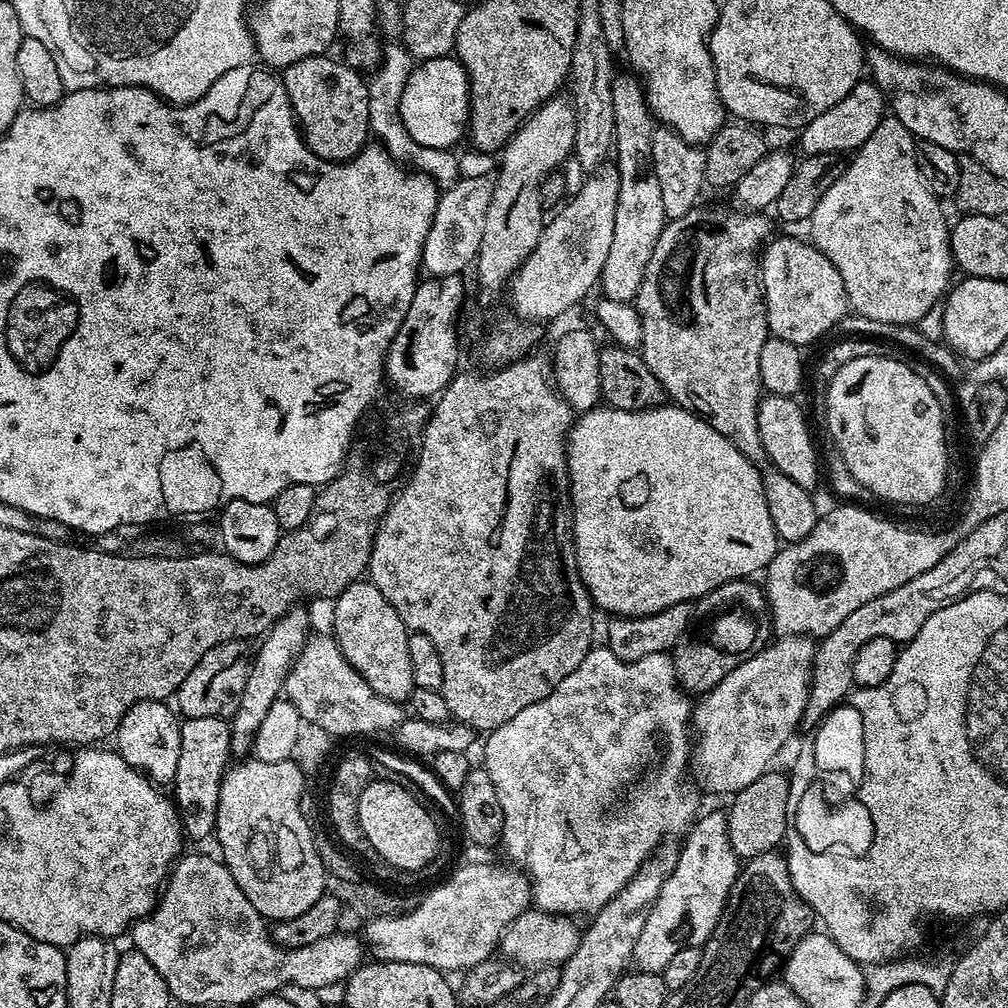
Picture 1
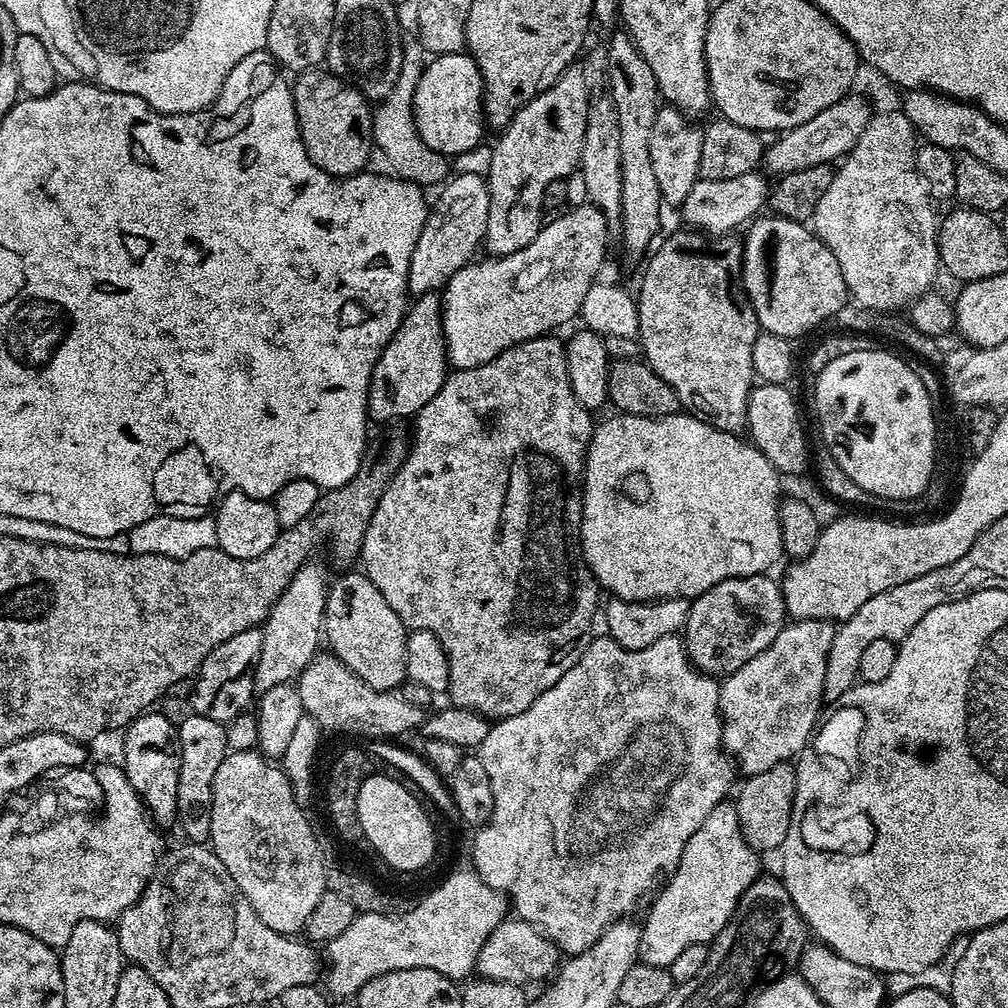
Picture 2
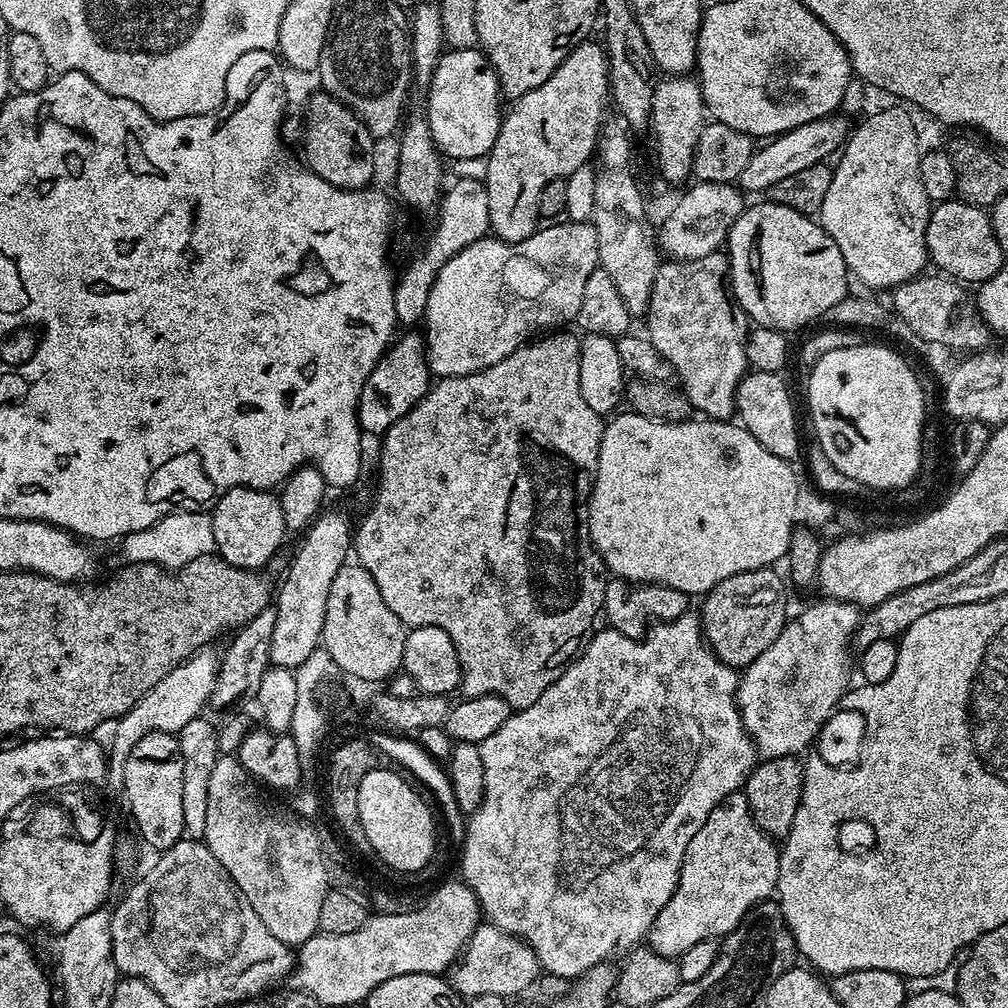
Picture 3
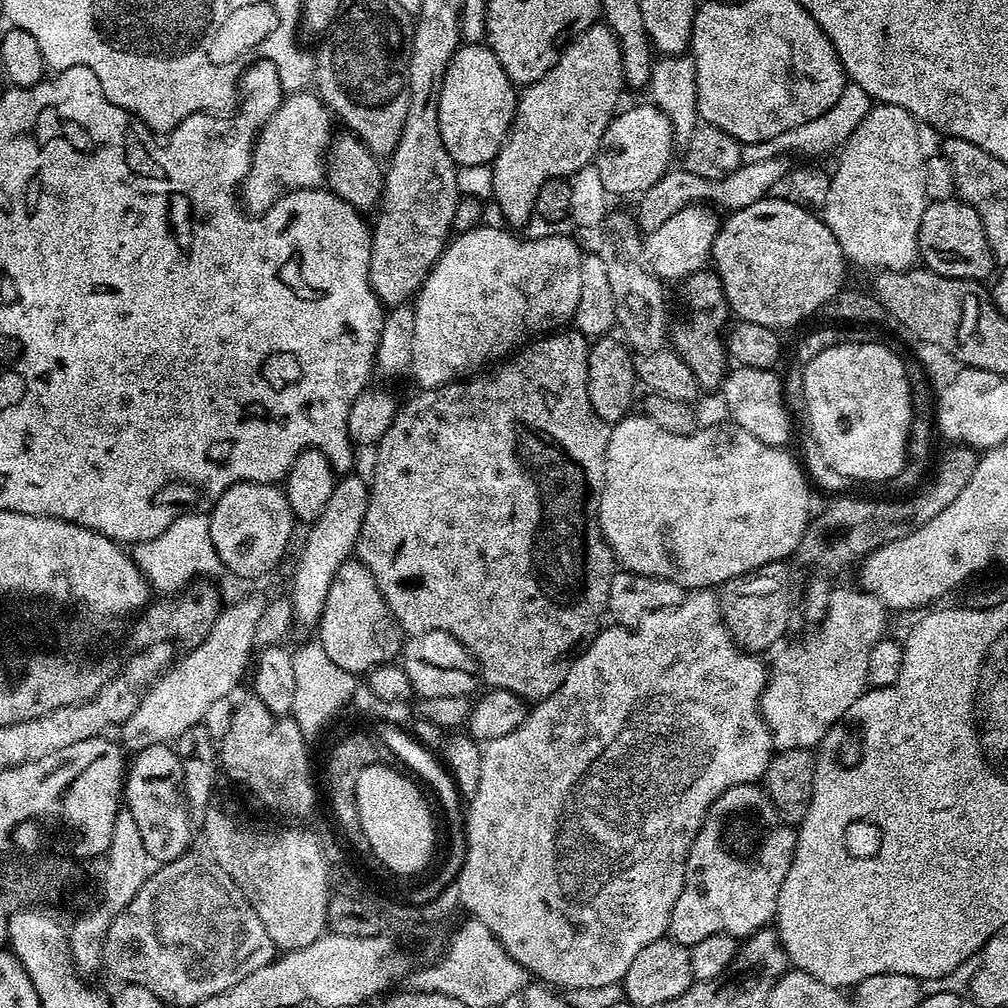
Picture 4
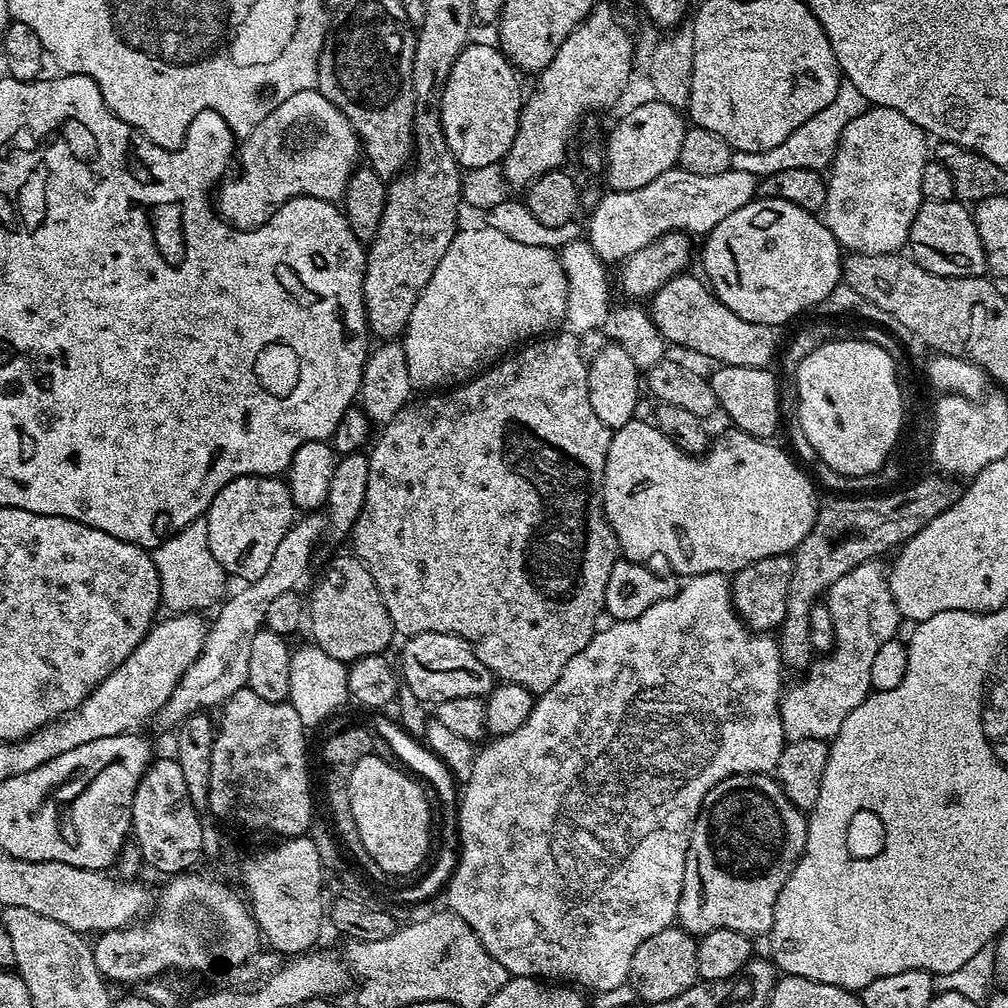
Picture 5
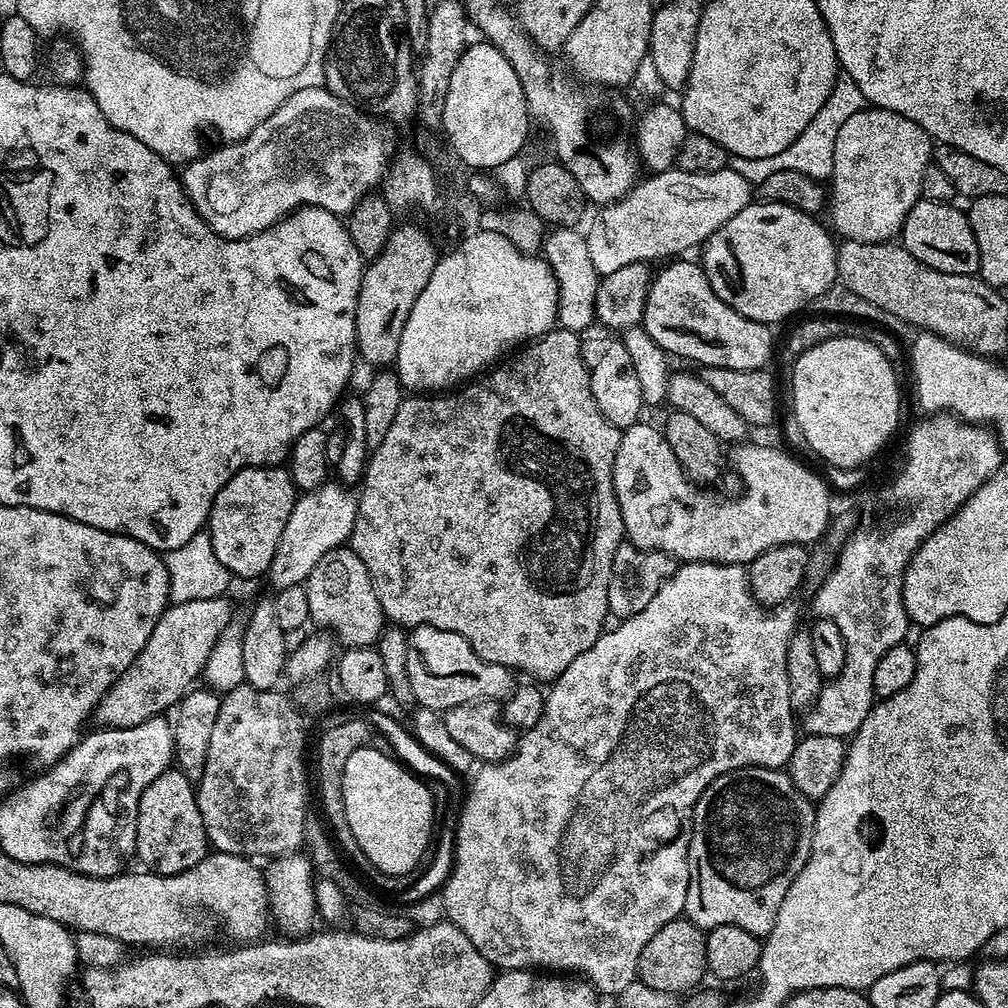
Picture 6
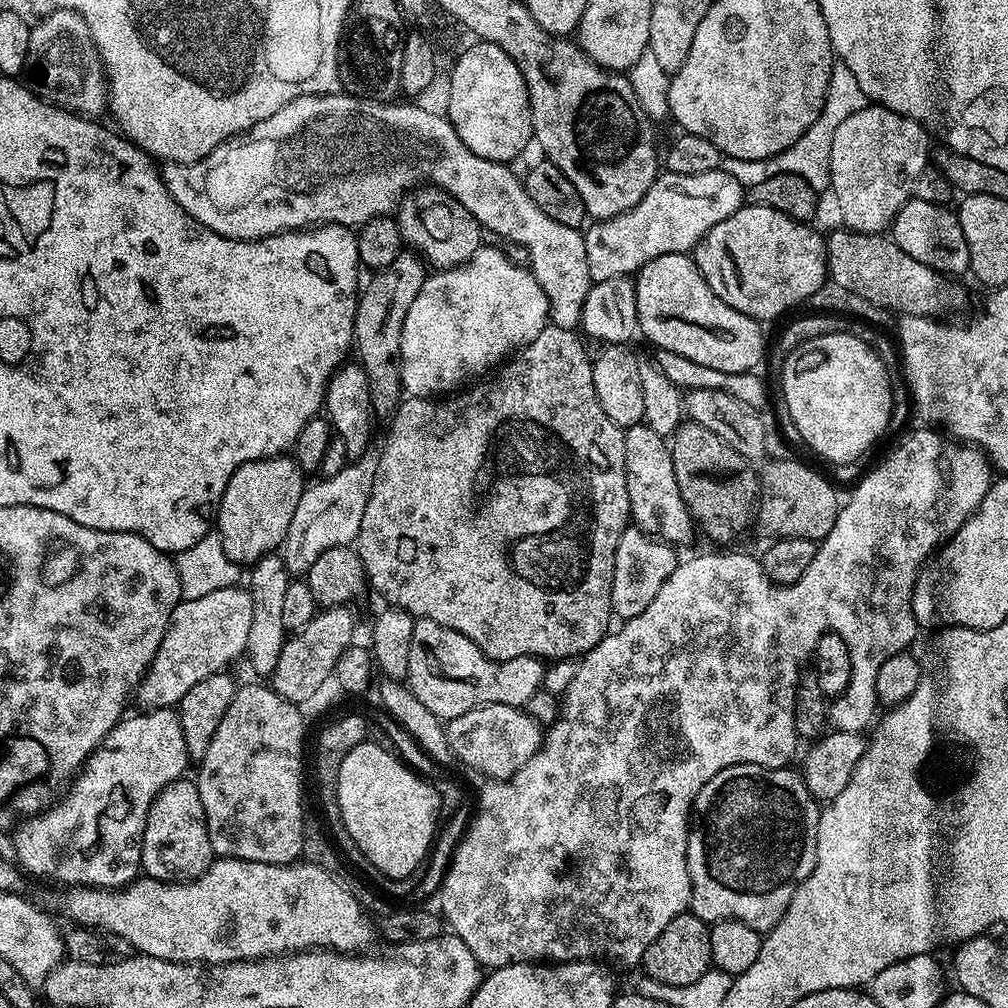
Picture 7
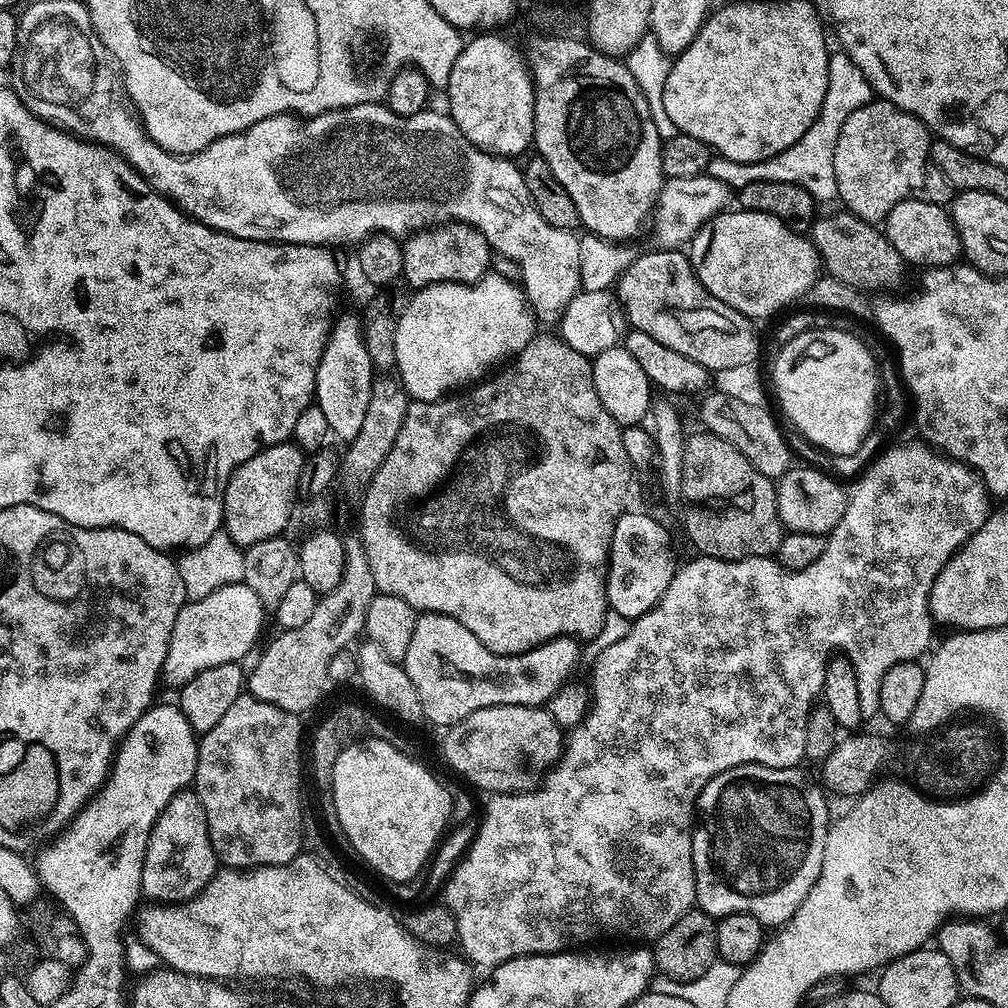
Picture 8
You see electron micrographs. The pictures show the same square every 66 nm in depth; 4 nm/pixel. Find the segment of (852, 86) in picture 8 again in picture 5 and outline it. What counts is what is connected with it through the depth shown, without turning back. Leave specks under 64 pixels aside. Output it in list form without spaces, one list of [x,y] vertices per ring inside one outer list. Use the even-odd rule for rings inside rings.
[[[841,79],[838,94],[834,94],[834,102],[818,110],[814,118],[806,118],[806,122],[802,122],[802,126],[798,126],[798,130],[794,130],[794,134],[786,138],[786,142],[782,142],[782,146],[774,146],[774,150],[762,152],[733,151],[731,167],[757,178],[778,174],[778,170],[814,170],[823,173],[831,169],[842,138],[842,130],[846,130],[846,126],[850,126],[850,122],[854,122],[854,118],[858,118],[858,114],[865,112],[869,106],[868,99],[862,94],[862,90],[858,90],[858,86],[854,86],[854,82]]]

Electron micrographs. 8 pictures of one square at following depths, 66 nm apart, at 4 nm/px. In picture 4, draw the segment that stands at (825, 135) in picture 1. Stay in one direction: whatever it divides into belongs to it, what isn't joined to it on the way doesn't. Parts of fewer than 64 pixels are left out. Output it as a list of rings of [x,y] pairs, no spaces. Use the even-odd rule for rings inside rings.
[[[775,156],[761,162],[742,163],[737,170],[718,181],[700,178],[683,168],[670,170],[654,187],[650,187],[641,195],[640,208],[636,210],[637,221],[649,232],[666,222],[670,215],[693,203],[718,204],[732,212],[745,209],[746,206],[765,199],[771,193],[774,182],[778,182],[778,178],[782,178],[782,174],[786,174],[789,170],[790,164],[786,161],[784,156]]]

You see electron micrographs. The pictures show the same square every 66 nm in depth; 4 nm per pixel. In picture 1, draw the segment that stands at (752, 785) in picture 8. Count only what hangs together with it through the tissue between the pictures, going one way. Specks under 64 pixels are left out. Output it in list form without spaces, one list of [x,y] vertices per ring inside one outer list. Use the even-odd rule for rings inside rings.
[[[723,811],[706,812],[688,829],[678,862],[649,910],[642,934],[638,934],[631,959],[640,963],[637,965],[643,971],[663,973],[666,962],[679,948],[700,948],[705,944],[740,873],[742,860],[728,841],[727,815]]]

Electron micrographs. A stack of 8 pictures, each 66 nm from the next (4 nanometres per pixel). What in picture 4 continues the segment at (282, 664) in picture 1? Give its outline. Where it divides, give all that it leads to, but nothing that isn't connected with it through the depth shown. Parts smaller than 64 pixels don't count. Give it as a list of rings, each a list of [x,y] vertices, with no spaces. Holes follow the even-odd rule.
[[[344,474],[337,479],[334,494],[330,494],[328,505],[322,514],[307,529],[308,537],[300,548],[296,569],[292,572],[292,592],[290,599],[294,610],[294,625],[308,632],[319,625],[322,610],[326,606],[326,594],[330,594],[330,582],[334,574],[347,560],[353,559],[358,534],[362,530],[362,518],[366,518],[369,485],[357,474]]]

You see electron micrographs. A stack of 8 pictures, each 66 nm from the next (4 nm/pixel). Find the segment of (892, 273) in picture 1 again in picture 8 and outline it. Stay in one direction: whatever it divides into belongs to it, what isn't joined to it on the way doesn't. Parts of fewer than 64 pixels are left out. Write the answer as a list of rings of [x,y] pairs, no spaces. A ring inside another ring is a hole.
[[[874,98],[866,106],[854,110],[838,134],[838,146],[834,146],[834,178],[838,178],[838,200],[852,215],[876,226],[885,220],[898,206],[915,193],[918,182],[930,160],[930,133],[928,127],[914,114],[894,106],[889,100]]]

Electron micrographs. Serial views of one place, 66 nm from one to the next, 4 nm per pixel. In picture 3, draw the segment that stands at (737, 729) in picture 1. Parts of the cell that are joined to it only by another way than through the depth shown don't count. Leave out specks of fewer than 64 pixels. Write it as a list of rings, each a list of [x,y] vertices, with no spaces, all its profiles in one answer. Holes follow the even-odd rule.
[[[823,599],[820,608],[808,608],[798,618],[789,621],[781,630],[777,639],[770,646],[766,646],[766,650],[762,650],[762,654],[758,654],[758,658],[754,658],[754,662],[750,662],[747,668],[739,673],[738,683],[736,686],[736,707],[740,710],[740,717],[744,723],[744,728],[748,735],[751,736],[753,744],[756,745],[756,751],[763,759],[769,760],[774,757],[801,755],[807,747],[818,737],[823,724],[829,719],[830,715],[839,707],[840,697],[836,696],[836,605],[835,600]]]

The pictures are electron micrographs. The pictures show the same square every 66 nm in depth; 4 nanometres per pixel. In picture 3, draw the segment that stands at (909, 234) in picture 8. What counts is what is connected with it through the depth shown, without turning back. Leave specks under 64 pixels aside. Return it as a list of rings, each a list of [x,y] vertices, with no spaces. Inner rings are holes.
[[[959,198],[941,200],[929,211],[926,244],[931,263],[933,265],[936,263],[940,267],[937,269],[941,273],[947,274],[957,281],[967,282],[972,286],[979,286],[994,274],[998,274],[1000,267],[1006,263],[1006,254],[1002,250],[1002,246],[998,244],[998,238],[994,234],[991,215],[983,207],[966,204]]]

